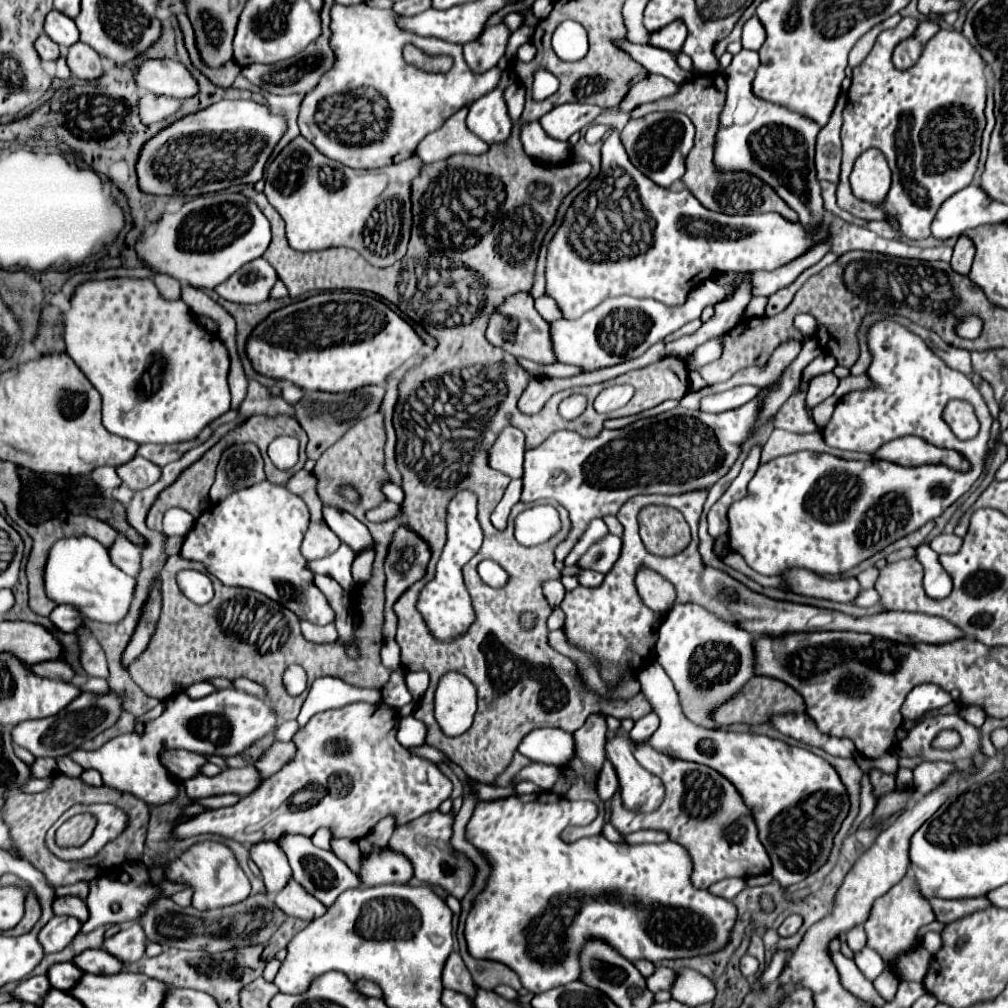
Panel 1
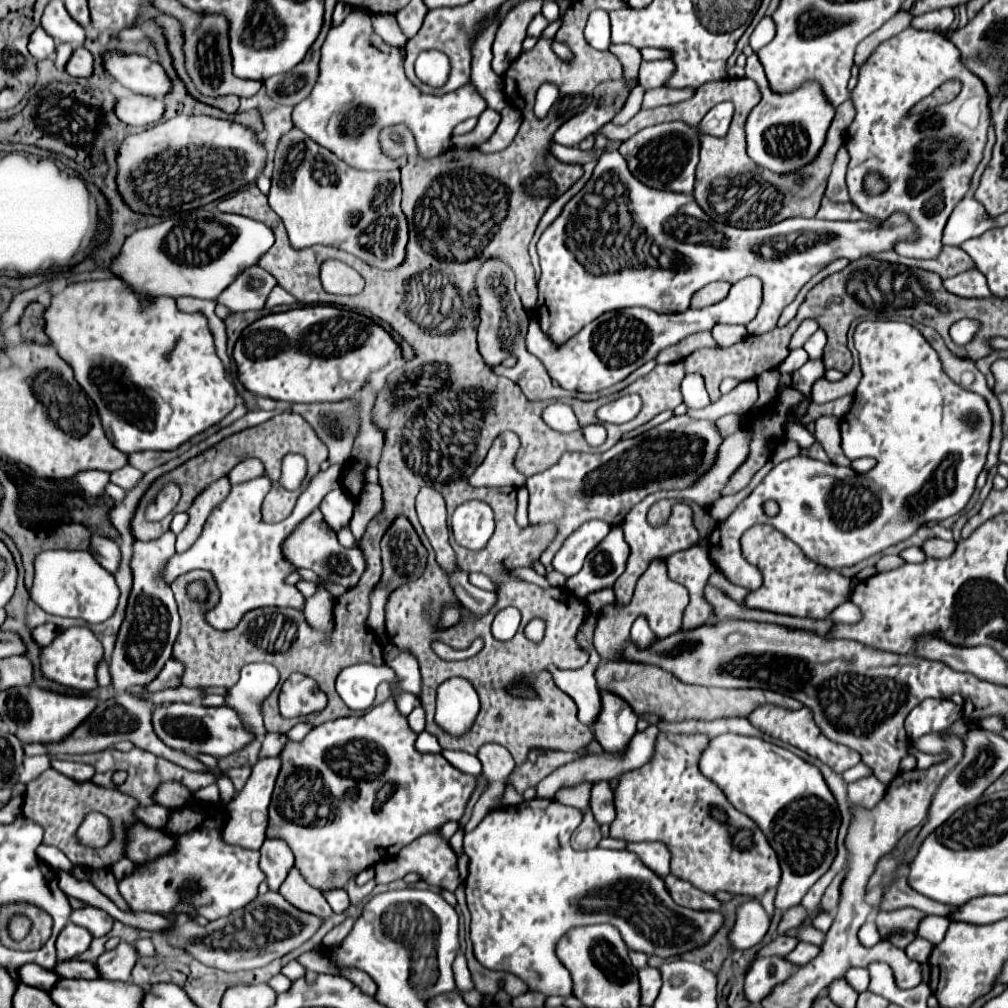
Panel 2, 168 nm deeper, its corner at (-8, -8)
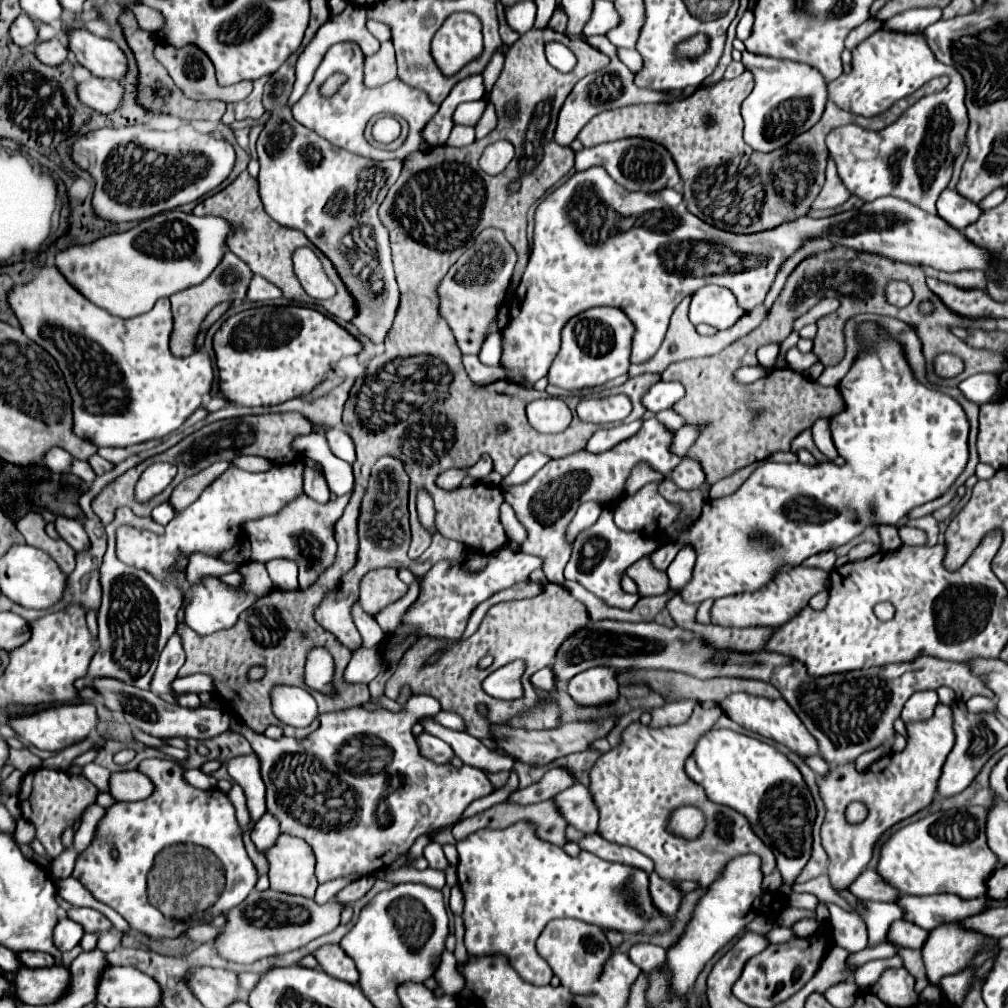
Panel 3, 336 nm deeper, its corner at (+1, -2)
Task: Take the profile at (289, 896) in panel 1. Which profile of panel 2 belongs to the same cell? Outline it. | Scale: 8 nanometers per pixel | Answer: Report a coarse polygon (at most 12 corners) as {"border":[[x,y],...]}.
{"border":[[295,868],[279,894],[295,908],[321,920],[333,910],[321,890],[303,882]]}

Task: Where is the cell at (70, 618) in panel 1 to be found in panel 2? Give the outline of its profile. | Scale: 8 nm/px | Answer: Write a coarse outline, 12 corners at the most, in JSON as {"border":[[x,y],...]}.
{"border":[[55,624],[33,628],[37,644],[47,646],[61,628]]}

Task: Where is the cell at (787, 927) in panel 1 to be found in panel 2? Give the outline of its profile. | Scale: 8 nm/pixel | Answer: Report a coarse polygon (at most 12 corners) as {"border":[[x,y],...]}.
{"border":[[777,936],[761,956],[785,956],[797,946],[795,936]]}

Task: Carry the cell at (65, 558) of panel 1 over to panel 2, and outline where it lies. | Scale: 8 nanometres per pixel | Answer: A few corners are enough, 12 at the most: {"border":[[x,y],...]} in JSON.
{"border":[[45,550],[31,600],[107,622],[119,586],[91,552]]}

